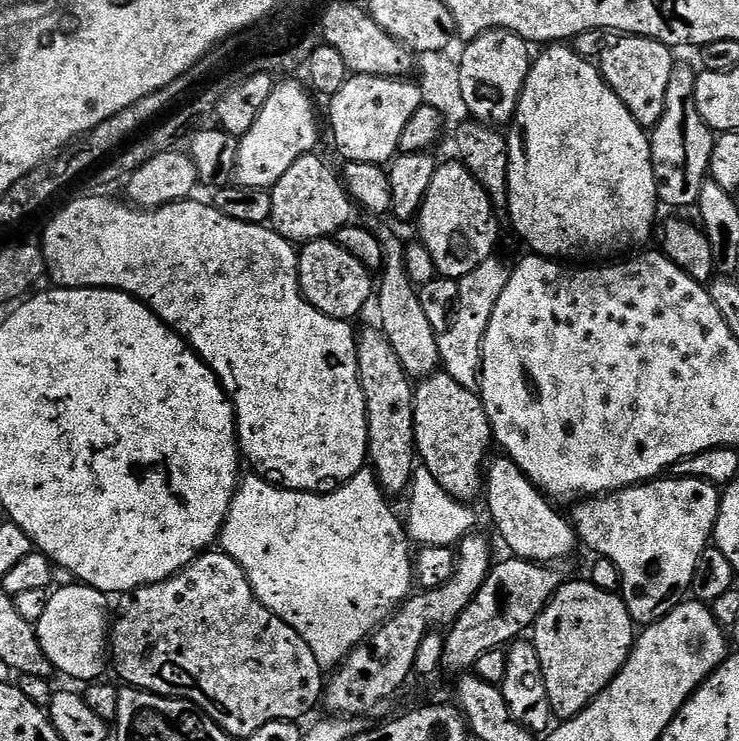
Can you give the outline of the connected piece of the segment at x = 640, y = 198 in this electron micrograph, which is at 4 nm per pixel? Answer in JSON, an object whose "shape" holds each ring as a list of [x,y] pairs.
{"shape":[[[563,43],[545,47],[544,52],[532,61],[532,68],[524,83],[520,101],[516,107],[516,114],[507,129],[508,153],[510,154],[510,170],[508,171],[508,207],[506,215],[512,219],[516,232],[529,244],[531,251],[537,256],[547,256],[557,262],[584,262],[587,256],[612,256],[615,252],[624,252],[631,244],[644,244],[653,239],[656,224],[656,179],[652,165],[652,142],[649,133],[626,110],[622,98],[614,94],[614,90],[604,81],[604,75],[593,61],[585,56],[579,56],[575,47],[565,46]]]}

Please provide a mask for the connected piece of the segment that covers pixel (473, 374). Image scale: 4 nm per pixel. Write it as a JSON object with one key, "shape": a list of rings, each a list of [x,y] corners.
{"shape":[[[493,258],[470,270],[470,274],[458,282],[458,302],[452,324],[445,332],[439,333],[437,344],[439,367],[460,386],[473,390],[480,387],[480,361],[484,358],[486,326],[490,326],[494,306],[498,306],[498,298],[502,298],[502,290],[506,290],[509,271],[509,265],[504,265],[500,258]]]}

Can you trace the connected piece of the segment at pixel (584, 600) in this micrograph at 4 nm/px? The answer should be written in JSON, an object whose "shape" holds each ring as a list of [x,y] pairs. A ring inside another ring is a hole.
{"shape":[[[587,579],[576,580],[573,584],[561,583],[556,589],[544,607],[544,613],[536,619],[530,639],[538,650],[538,662],[542,662],[542,678],[546,678],[546,694],[550,694],[553,717],[566,721],[590,706],[592,699],[602,694],[602,690],[606,690],[606,686],[622,670],[632,653],[634,625],[632,615],[617,593],[598,590],[598,586]]]}

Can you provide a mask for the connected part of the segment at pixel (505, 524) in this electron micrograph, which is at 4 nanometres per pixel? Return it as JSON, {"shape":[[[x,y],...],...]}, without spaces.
{"shape":[[[499,459],[487,465],[486,496],[488,494],[488,512],[505,546],[512,551],[509,553],[521,560],[535,560],[545,566],[556,562],[552,560],[566,559],[578,548],[576,529],[552,509],[553,501],[525,476],[513,460]]]}

